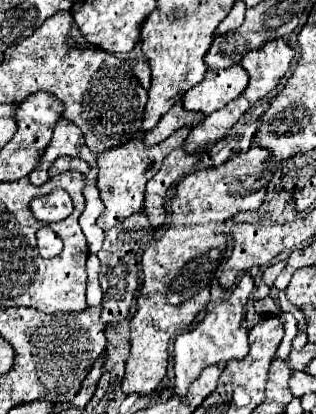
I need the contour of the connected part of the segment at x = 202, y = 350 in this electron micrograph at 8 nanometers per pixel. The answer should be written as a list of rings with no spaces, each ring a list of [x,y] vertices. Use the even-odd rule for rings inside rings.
[[[249,273],[241,275],[239,283],[235,285],[231,297],[227,301],[217,303],[211,311],[205,313],[203,321],[199,321],[193,329],[177,335],[175,339],[175,393],[185,395],[191,381],[199,377],[199,373],[207,365],[225,365],[229,359],[243,359],[247,355],[247,323],[245,323],[245,303],[253,291],[253,277]]]

